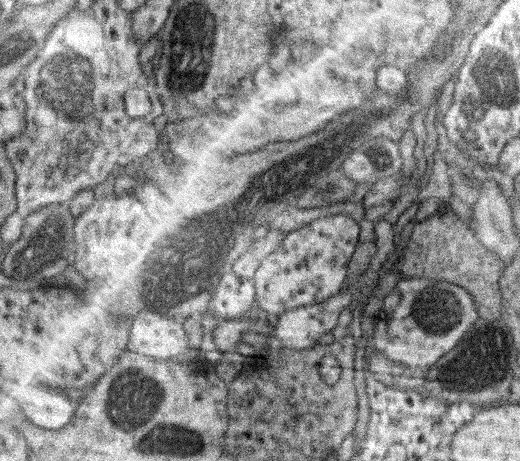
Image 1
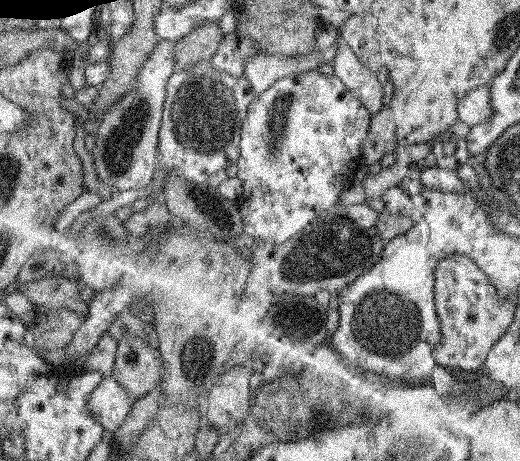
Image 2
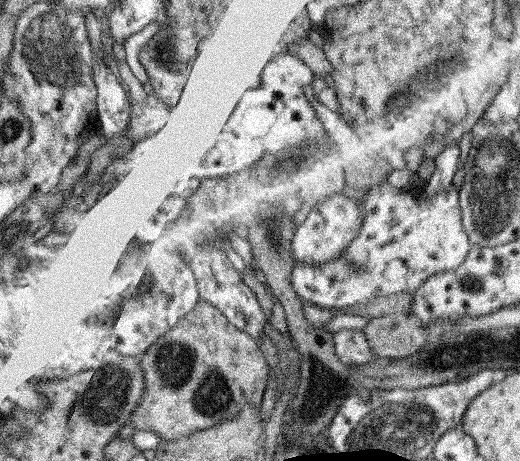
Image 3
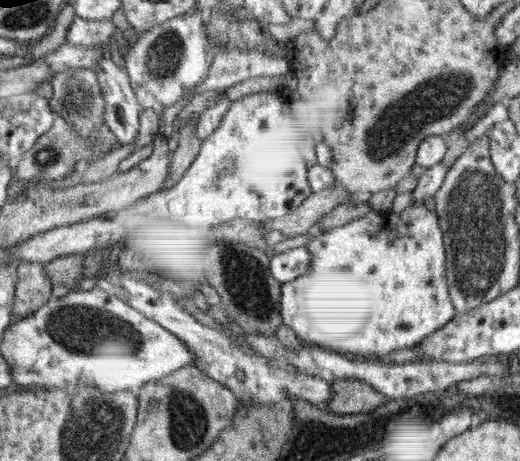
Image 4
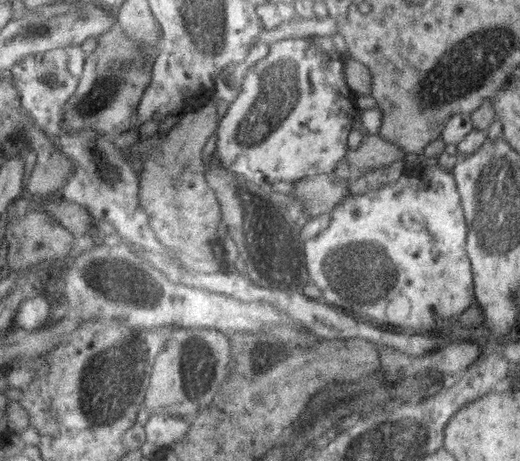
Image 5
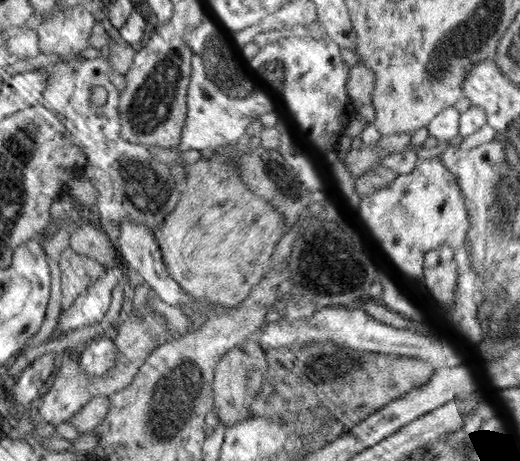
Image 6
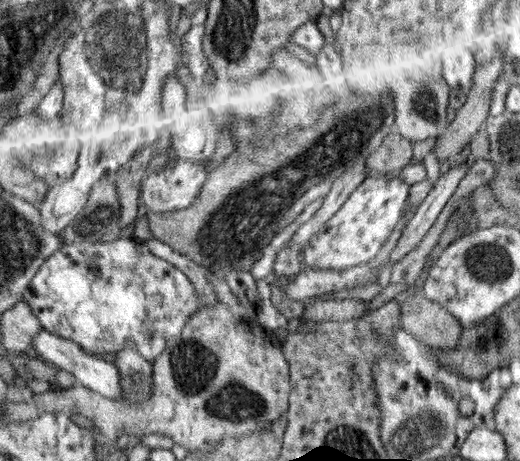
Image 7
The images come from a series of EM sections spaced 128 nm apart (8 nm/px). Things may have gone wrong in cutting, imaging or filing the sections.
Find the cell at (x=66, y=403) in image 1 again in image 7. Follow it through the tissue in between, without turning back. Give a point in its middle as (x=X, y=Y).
(x=96, y=373)

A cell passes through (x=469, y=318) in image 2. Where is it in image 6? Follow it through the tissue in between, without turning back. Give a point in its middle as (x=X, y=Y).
(x=440, y=270)

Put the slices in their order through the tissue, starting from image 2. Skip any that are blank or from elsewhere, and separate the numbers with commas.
2, 6, 5, 4, 3, 7, 1

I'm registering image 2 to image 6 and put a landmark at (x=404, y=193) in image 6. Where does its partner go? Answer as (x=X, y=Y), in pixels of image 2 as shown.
(x=414, y=239)

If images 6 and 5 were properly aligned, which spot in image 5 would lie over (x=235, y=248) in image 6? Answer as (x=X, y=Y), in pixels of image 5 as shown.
(x=198, y=223)

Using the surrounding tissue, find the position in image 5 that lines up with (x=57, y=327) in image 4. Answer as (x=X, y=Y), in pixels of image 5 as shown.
(x=82, y=272)

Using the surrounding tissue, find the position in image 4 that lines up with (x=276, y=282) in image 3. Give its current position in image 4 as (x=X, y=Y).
(x=253, y=327)

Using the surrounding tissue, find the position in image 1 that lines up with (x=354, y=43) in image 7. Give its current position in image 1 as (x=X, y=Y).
(x=320, y=79)

